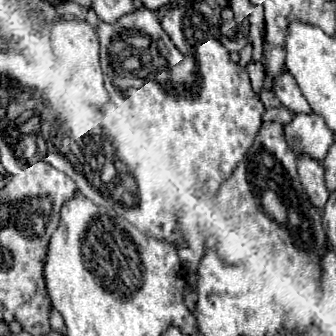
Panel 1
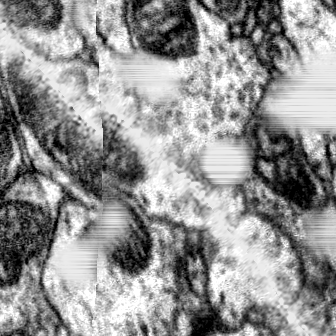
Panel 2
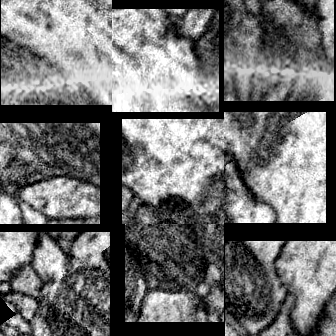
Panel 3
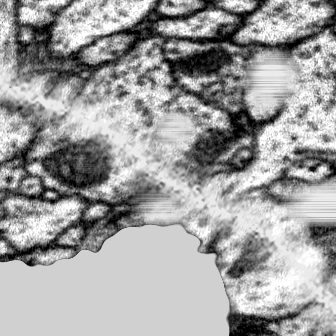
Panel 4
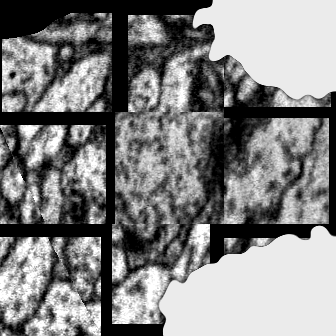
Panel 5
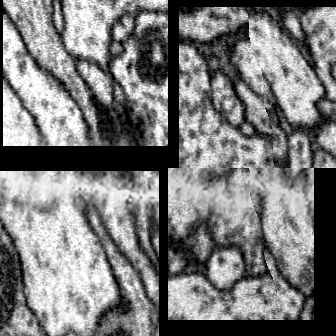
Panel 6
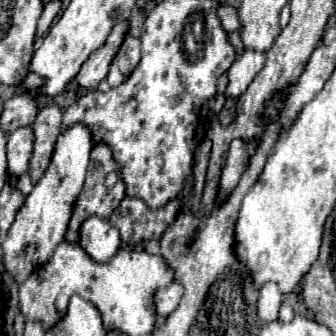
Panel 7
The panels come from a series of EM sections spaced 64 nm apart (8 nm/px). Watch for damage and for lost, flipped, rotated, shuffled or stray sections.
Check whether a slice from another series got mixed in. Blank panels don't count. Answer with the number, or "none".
3

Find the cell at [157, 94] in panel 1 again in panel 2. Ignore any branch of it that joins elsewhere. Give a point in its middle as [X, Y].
[196, 100]

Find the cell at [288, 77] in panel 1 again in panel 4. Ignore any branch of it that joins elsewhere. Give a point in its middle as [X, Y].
[101, 50]

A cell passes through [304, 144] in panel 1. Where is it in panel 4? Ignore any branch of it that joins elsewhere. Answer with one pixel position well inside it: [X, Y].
[183, 1]

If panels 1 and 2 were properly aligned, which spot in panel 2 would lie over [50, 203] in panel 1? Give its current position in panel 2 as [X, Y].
[51, 213]

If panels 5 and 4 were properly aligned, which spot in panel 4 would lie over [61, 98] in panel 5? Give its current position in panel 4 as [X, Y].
[72, 25]

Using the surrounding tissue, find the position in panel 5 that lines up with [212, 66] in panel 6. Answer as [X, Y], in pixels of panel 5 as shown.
[156, 70]

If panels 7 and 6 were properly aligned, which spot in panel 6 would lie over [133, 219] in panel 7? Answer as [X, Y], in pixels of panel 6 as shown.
[196, 245]

